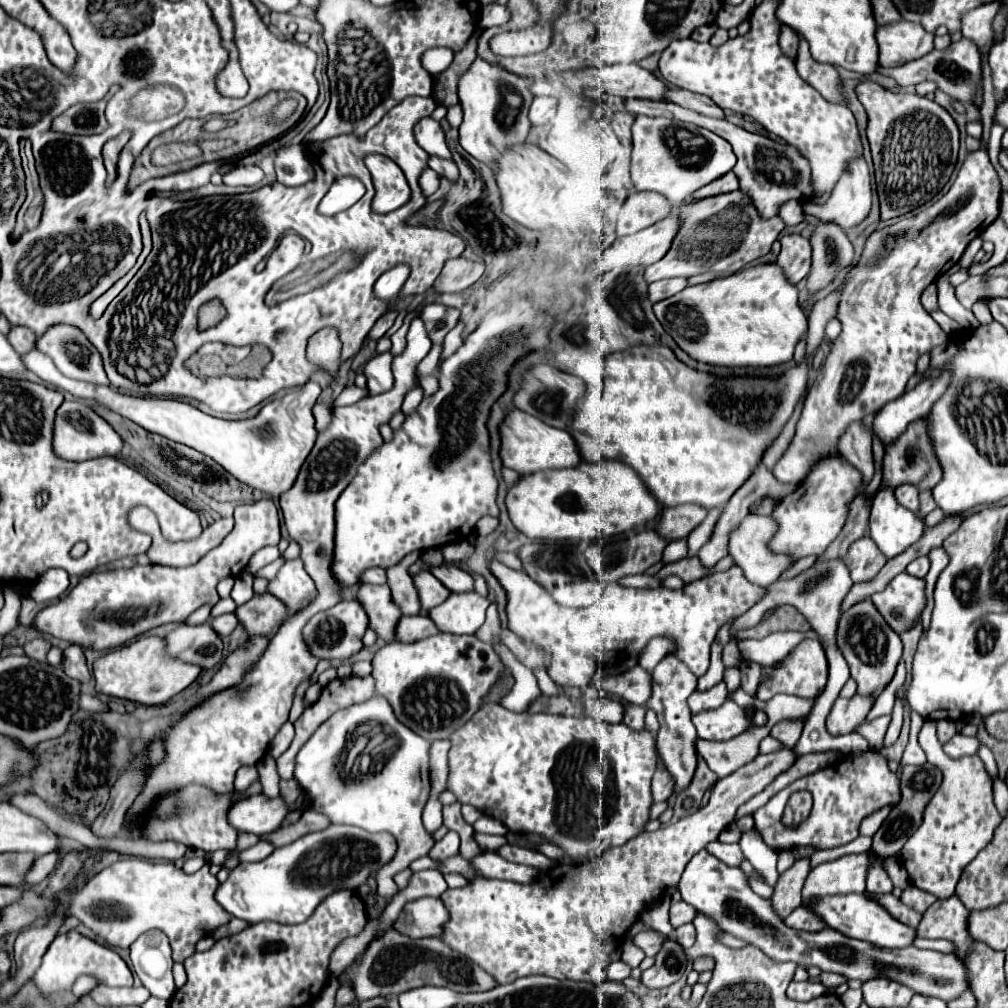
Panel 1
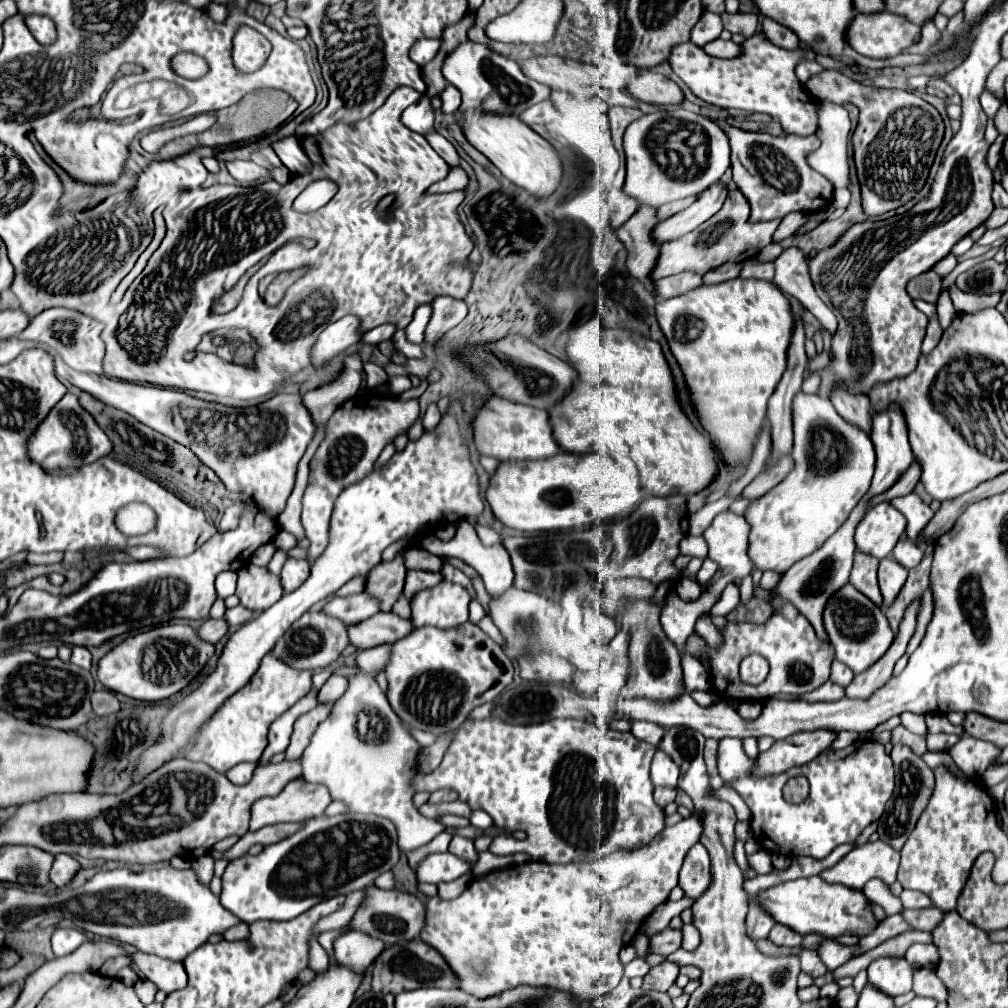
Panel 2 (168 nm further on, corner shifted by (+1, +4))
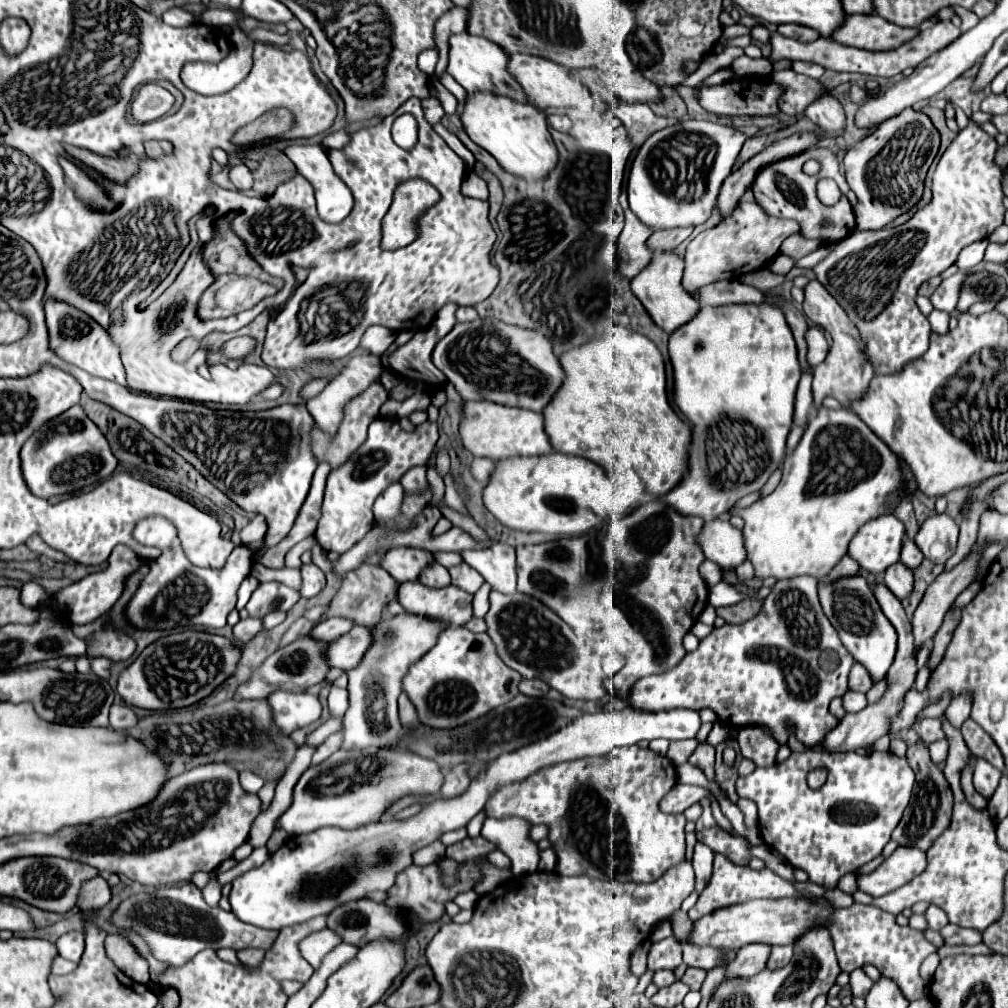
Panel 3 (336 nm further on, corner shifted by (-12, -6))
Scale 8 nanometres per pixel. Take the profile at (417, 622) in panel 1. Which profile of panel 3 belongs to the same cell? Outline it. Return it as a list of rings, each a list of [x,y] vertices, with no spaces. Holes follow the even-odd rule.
[[[356,626],[354,630],[350,630],[348,634],[336,638],[330,644],[330,666],[332,668],[342,668],[342,670],[350,670],[356,668],[366,650],[372,646],[372,628],[370,626]]]

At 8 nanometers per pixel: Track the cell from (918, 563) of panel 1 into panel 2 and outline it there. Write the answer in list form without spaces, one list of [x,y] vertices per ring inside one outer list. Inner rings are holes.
[[[901,538],[893,548],[893,558],[905,568],[915,568],[923,558],[923,550],[907,538]]]

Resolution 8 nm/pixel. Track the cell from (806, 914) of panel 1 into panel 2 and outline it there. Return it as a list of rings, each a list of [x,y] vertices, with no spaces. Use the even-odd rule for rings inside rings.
[[[775,924],[769,932],[769,940],[775,944],[775,946],[787,946],[787,948],[797,948],[797,944],[801,944],[803,936],[795,934],[791,928],[785,928],[781,924]]]

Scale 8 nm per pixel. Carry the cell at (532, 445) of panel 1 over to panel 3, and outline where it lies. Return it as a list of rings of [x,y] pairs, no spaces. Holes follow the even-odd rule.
[[[468,402],[464,406],[460,434],[462,434],[464,446],[474,456],[490,458],[494,462],[504,458],[514,458],[514,456],[552,454],[552,444],[544,430],[544,416],[522,408],[510,408],[510,406],[492,404],[492,402]]]

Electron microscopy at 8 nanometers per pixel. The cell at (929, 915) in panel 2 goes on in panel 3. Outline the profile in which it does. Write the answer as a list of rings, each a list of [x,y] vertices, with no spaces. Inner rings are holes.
[[[946,924],[942,930],[940,930],[942,938],[944,938],[944,944],[978,944],[982,942],[982,934],[974,928],[962,928],[962,926],[954,926],[954,924]]]

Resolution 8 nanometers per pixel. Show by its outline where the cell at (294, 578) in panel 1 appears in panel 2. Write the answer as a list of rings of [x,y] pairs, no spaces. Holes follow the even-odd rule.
[[[289,558],[281,570],[281,584],[285,592],[297,590],[309,578],[309,562],[299,558]]]

